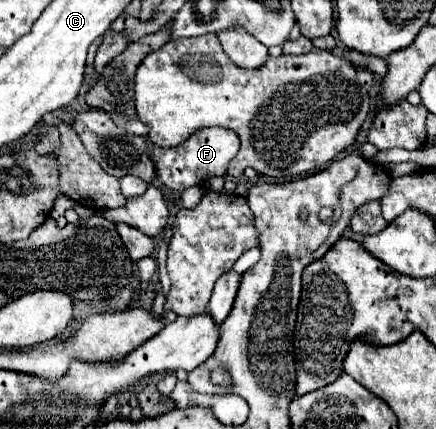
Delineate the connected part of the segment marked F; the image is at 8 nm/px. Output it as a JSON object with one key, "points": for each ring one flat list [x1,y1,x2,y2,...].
{"points":[[202,128,194,132,186,142,182,142,178,148,152,148,152,160,156,166,156,172,160,180,170,188,172,192,182,192,194,184,202,184,204,180,210,180,212,176,224,176,228,162,238,154,240,140,238,134,226,128]]}

